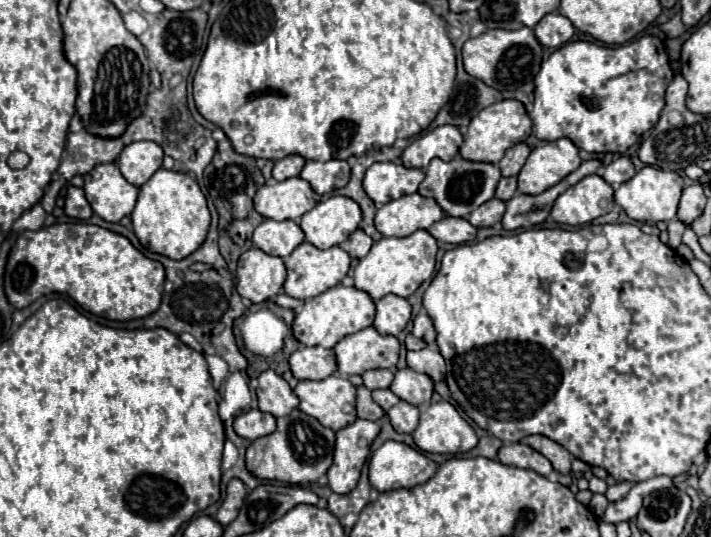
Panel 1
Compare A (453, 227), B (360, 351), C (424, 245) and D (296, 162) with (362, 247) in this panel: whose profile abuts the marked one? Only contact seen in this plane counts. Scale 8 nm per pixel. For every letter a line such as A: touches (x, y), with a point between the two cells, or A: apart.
A: apart
B: apart
C: touches (367, 252)
D: apart

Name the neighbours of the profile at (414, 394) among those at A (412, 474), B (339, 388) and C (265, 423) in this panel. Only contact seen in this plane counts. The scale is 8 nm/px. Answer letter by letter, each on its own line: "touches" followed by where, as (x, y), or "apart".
A: apart
B: apart
C: apart

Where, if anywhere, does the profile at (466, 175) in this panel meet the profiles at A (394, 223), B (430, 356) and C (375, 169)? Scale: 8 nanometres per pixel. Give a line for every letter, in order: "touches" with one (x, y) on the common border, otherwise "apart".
A: touches (435, 201)
B: apart
C: touches (421, 181)

